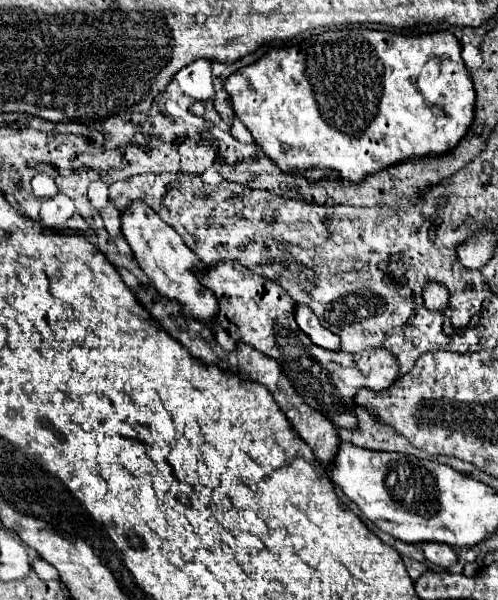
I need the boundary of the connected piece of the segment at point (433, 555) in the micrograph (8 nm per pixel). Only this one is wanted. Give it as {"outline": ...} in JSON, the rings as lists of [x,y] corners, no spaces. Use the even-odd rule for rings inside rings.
{"outline":[[[427,542],[427,546],[421,546],[421,550],[425,552],[425,558],[437,566],[443,568],[451,568],[453,564],[457,564],[457,550],[451,546],[439,546],[439,542],[431,544]]]}

